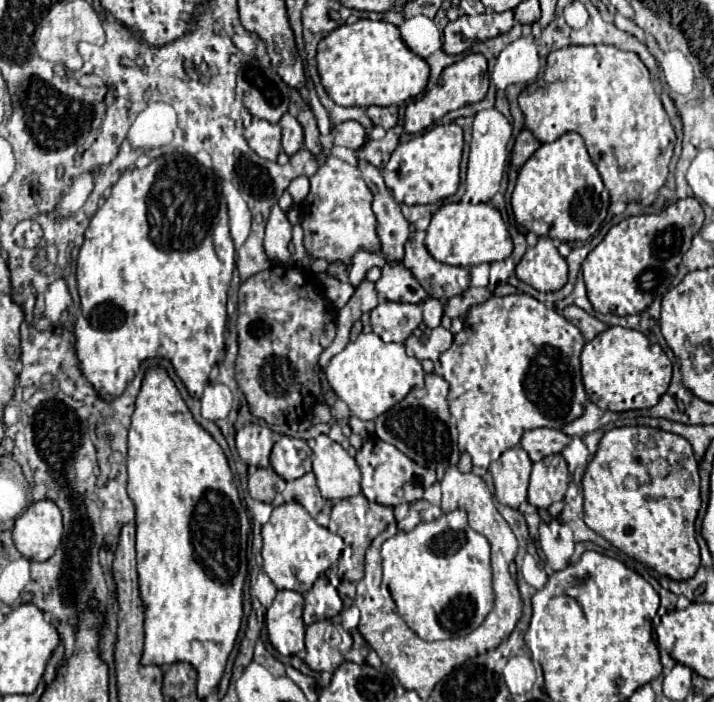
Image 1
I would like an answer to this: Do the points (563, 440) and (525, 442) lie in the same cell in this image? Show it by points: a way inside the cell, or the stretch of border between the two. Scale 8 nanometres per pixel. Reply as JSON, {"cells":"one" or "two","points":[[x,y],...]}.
{"cells":"one","points":[[551,434],[540,445]]}

